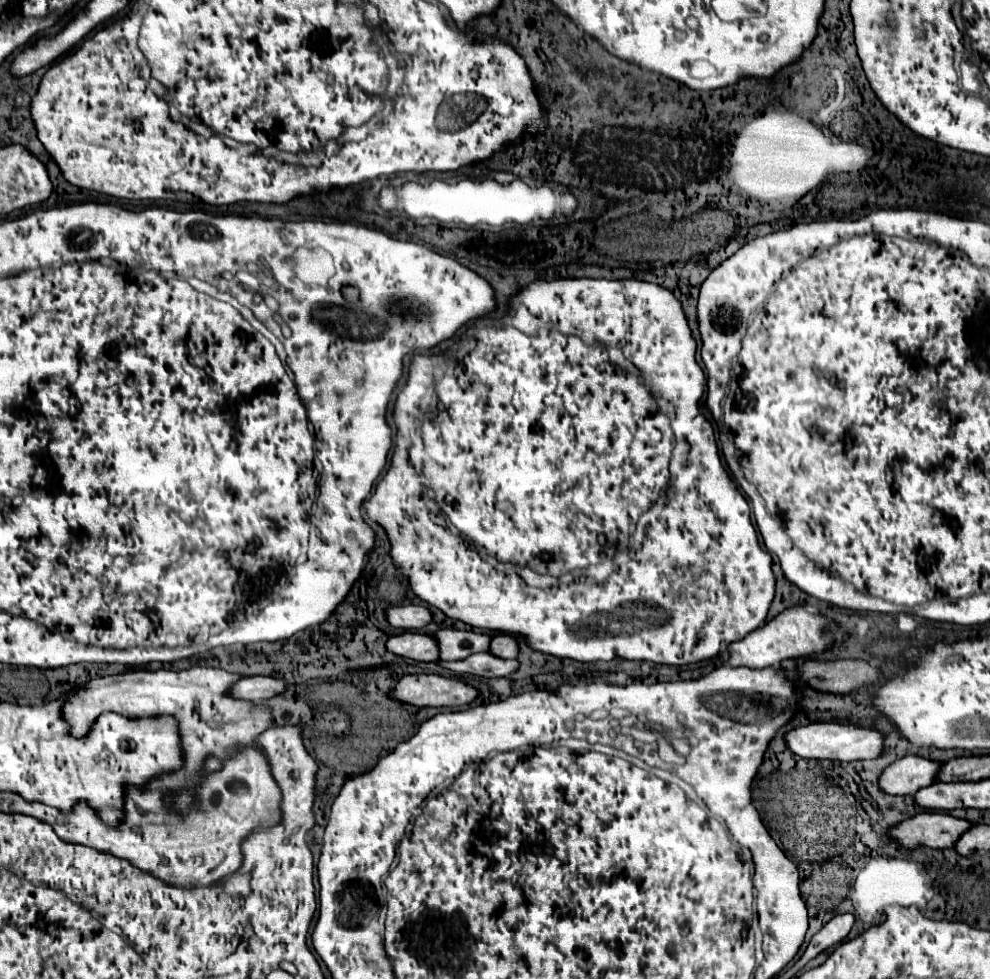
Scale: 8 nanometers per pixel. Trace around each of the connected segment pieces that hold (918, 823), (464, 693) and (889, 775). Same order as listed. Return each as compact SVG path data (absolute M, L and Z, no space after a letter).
M922 812L908 818L888 830L888 836L902 848L914 850L918 846L926 848L952 848L952 844L966 832L972 824L958 820L942 812Z
M438 674L402 676L390 692L390 698L402 704L412 704L416 708L464 706L470 704L476 696L478 696L476 688Z
M904 756L882 772L878 786L890 796L912 796L920 788L934 784L934 774L938 768L938 762L926 760L922 756Z

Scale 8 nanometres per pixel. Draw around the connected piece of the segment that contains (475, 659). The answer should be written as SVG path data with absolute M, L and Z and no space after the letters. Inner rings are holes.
M480 652L474 656L468 656L458 662L444 662L438 660L438 666L452 670L456 674L470 674L470 676L484 676L484 678L502 678L512 674L518 668L516 660L502 660L488 652Z

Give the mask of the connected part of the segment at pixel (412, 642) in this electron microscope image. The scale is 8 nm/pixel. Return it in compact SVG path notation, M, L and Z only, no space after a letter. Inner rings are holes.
M404 632L404 634L392 636L386 642L386 650L396 656L418 660L418 662L438 660L436 640L430 634L422 634L422 632Z

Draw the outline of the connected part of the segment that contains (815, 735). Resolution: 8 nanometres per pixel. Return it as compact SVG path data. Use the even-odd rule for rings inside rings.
M814 722L802 728L788 730L784 736L786 748L800 758L828 758L828 760L870 760L878 758L882 752L882 734L872 728L860 728L854 724L832 724Z

